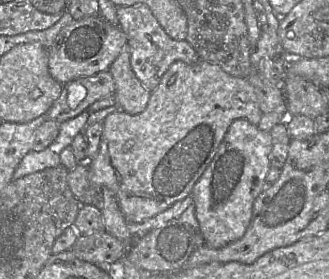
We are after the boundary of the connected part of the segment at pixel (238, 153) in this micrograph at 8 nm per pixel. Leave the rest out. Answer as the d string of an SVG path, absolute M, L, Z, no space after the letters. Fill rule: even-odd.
M244 118L236 119L227 130L214 158L195 183L190 196L204 245L221 248L240 239L252 217L253 204L265 189L265 178L271 167L270 131L263 131Z

